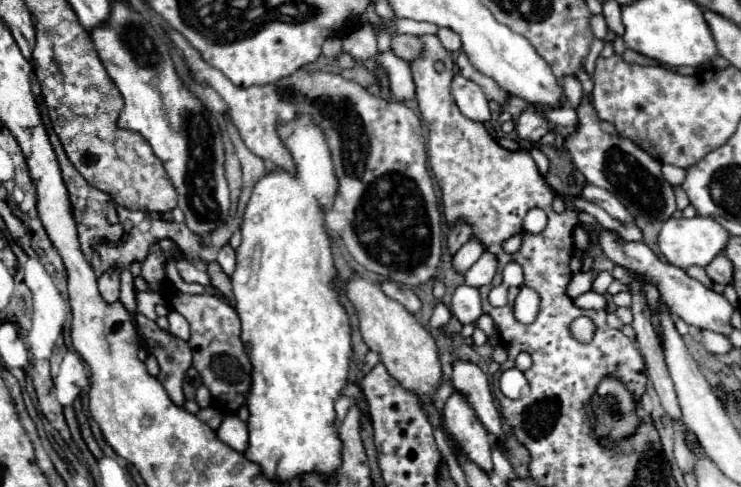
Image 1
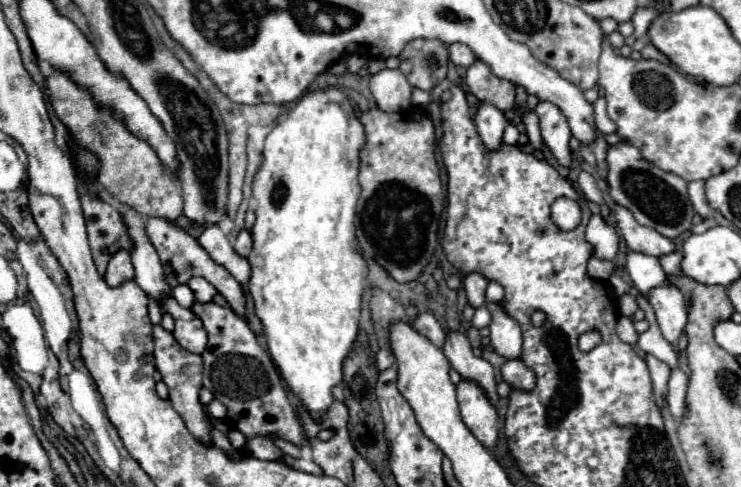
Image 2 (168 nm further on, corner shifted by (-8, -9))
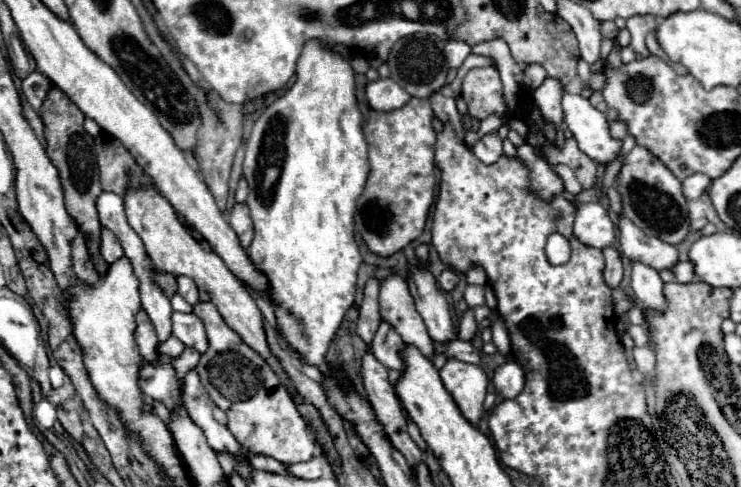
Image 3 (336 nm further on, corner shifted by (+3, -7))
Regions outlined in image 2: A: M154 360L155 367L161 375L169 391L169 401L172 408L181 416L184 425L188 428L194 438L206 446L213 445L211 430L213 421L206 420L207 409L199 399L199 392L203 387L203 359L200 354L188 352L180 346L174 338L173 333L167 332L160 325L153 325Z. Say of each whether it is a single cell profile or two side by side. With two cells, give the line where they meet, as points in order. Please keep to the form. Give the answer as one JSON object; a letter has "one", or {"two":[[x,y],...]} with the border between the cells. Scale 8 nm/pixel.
{"A":"one"}

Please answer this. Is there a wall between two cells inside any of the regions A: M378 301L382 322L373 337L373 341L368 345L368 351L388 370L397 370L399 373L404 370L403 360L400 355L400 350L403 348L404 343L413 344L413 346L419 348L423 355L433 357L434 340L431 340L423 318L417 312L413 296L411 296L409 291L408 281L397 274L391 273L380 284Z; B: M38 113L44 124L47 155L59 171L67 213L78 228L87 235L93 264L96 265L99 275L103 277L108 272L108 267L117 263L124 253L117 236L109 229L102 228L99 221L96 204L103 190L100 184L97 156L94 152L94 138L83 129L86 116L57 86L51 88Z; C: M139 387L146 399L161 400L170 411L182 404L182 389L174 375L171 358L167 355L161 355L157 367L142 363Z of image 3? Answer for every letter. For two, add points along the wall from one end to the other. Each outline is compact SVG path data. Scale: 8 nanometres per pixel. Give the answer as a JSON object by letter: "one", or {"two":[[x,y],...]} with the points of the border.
{"A":{"two":[[382,321],[388,323],[403,343]]},"B":{"two":[[102,228],[99,235],[99,255],[108,266]]},"C":"one"}

